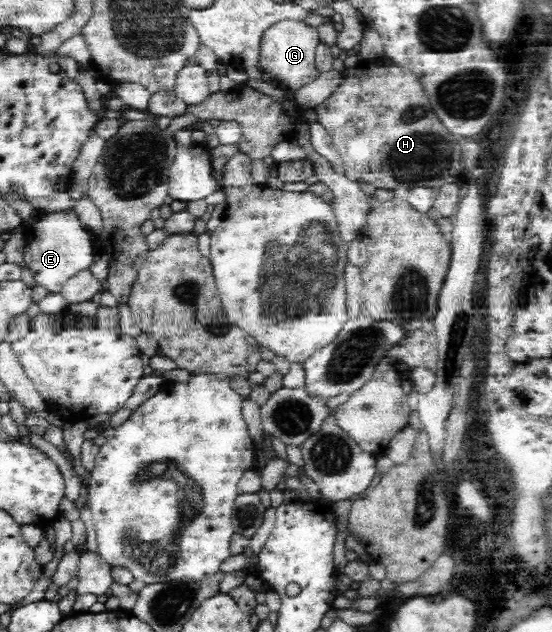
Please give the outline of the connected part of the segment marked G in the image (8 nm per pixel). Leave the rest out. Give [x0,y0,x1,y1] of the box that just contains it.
[258,20,320,91]

